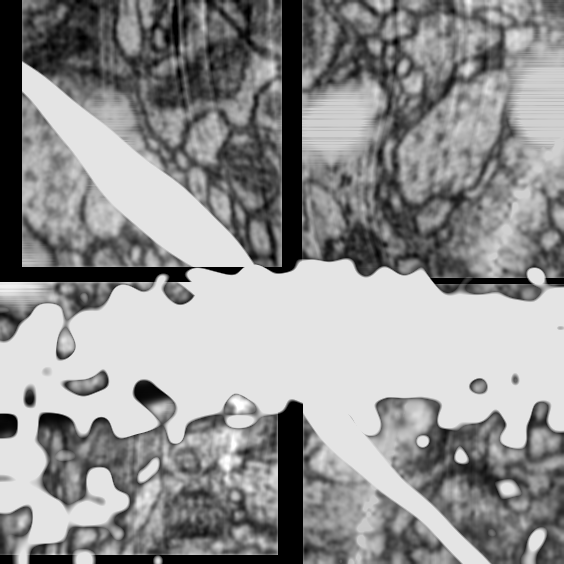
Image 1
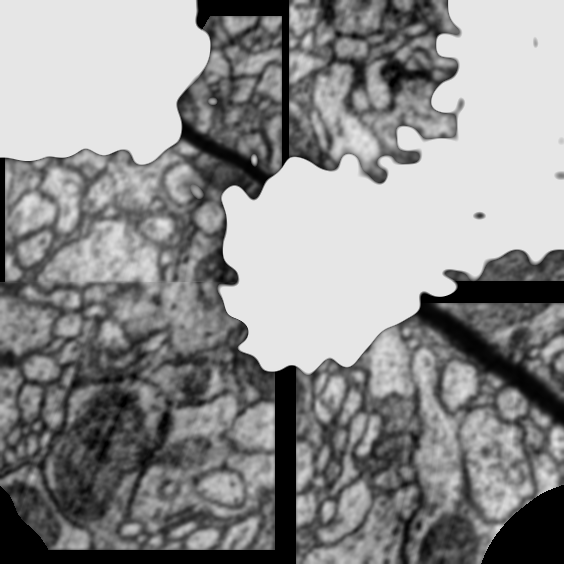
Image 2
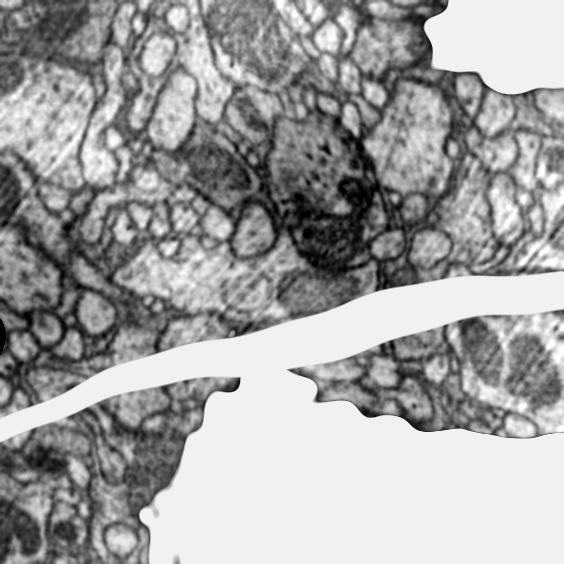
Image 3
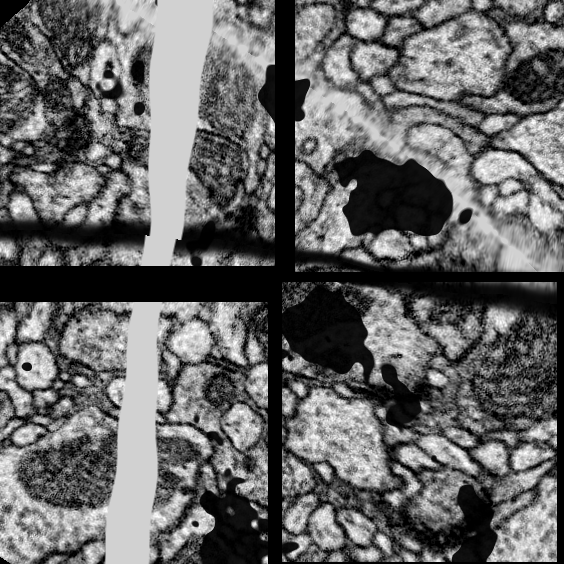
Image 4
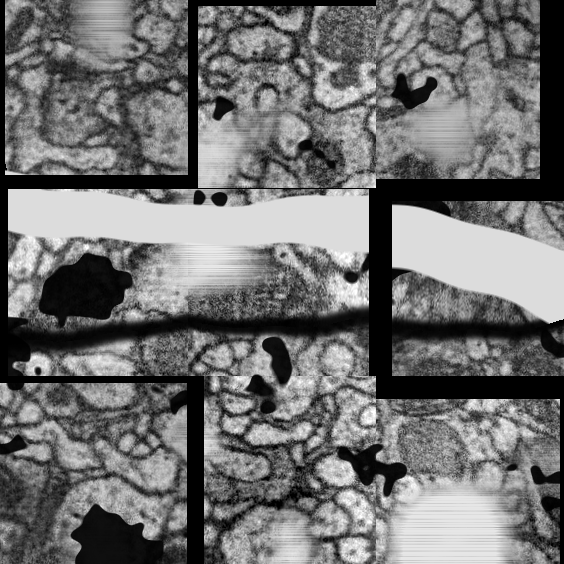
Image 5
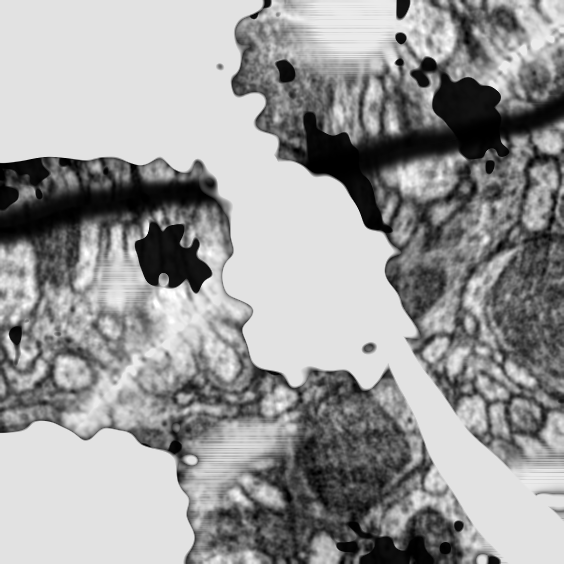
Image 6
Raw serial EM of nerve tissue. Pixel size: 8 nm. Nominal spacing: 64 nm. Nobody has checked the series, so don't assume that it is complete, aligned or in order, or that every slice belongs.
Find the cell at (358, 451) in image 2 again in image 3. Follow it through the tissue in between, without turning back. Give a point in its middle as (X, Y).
(125, 232)

